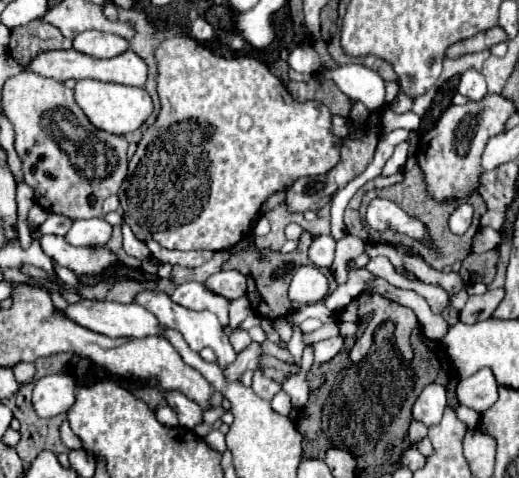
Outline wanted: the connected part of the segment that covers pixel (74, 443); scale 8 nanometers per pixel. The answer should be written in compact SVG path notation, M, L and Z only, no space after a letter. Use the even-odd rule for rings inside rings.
M64 421L64 425L62 425L60 433L62 433L62 441L64 441L64 445L66 445L66 447L70 447L70 449L84 449L82 441L72 433L72 429L70 429L68 421Z

